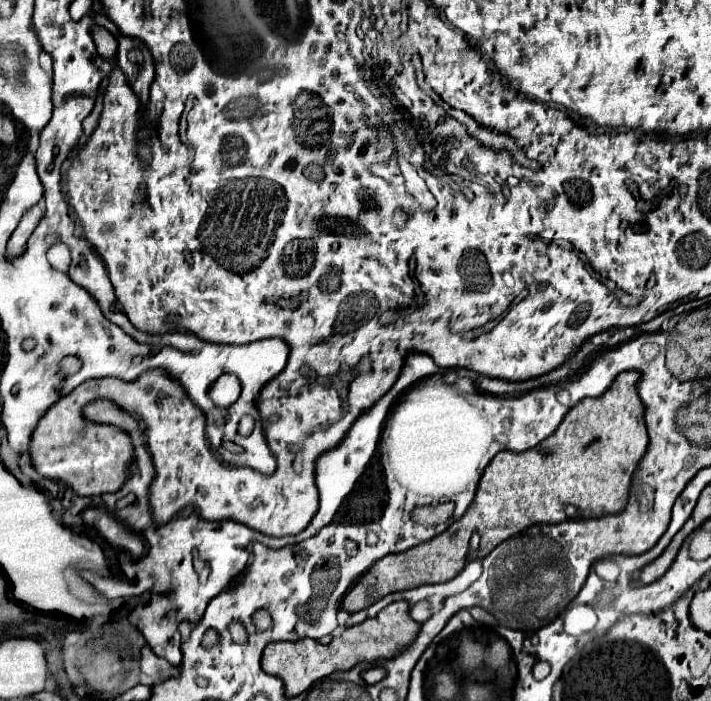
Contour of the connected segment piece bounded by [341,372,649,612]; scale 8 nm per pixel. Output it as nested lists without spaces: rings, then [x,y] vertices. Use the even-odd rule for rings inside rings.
[[[623,372],[623,374],[617,376],[617,380],[613,382],[613,386],[611,386],[603,396],[581,400],[577,406],[571,408],[571,412],[567,412],[567,416],[563,418],[563,424],[557,428],[557,432],[555,432],[553,436],[549,436],[545,442],[541,442],[535,450],[527,450],[527,452],[521,452],[521,454],[517,454],[517,452],[499,452],[499,454],[491,460],[491,464],[487,466],[487,472],[483,474],[483,480],[479,480],[479,488],[477,488],[477,492],[475,492],[473,502],[469,504],[467,512],[465,512],[459,520],[455,520],[455,522],[447,528],[447,532],[443,532],[443,534],[439,534],[439,536],[435,536],[435,538],[431,538],[431,540],[427,540],[427,542],[423,542],[423,544],[419,544],[419,546],[415,546],[415,548],[409,548],[409,550],[405,550],[405,552],[401,552],[401,554],[389,554],[389,556],[381,558],[379,562],[375,562],[375,564],[369,568],[369,572],[367,572],[365,576],[361,576],[361,580],[343,596],[341,608],[343,608],[345,612],[359,612],[359,610],[363,610],[363,608],[369,608],[375,600],[379,600],[379,598],[383,598],[383,596],[387,596],[387,594],[391,594],[391,592],[399,592],[399,590],[407,590],[407,588],[417,588],[417,586],[423,586],[423,584],[447,582],[447,580],[455,578],[455,576],[463,570],[463,566],[465,566],[467,562],[471,562],[471,560],[483,560],[497,544],[501,544],[503,540],[507,540],[507,538],[511,538],[511,536],[523,532],[525,528],[529,528],[529,526],[533,526],[533,524],[557,524],[557,522],[565,522],[565,520],[567,520],[565,506],[575,506],[575,508],[579,510],[579,514],[577,514],[579,518],[599,518],[599,516],[605,516],[605,514],[619,514],[619,512],[623,510],[623,506],[627,504],[627,498],[629,498],[631,476],[633,476],[633,472],[637,470],[639,460],[643,458],[643,454],[645,454],[645,450],[647,450],[647,444],[649,444],[647,426],[645,426],[645,416],[643,416],[643,414],[645,414],[645,406],[643,406],[639,394],[637,394],[637,380],[639,380],[639,372]],[[543,448],[551,448],[551,454],[549,454],[549,456],[543,456]],[[369,588],[375,588],[375,594],[369,596],[369,594],[367,594]]]

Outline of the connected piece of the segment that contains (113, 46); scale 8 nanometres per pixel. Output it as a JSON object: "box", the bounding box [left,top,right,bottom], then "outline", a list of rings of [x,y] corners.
{"box":[91,26,117,60],"outline":[[[93,26],[91,28],[91,36],[93,36],[93,42],[97,46],[97,54],[103,56],[105,60],[115,60],[115,54],[117,54],[117,40],[115,36],[105,30],[103,26]]]}

